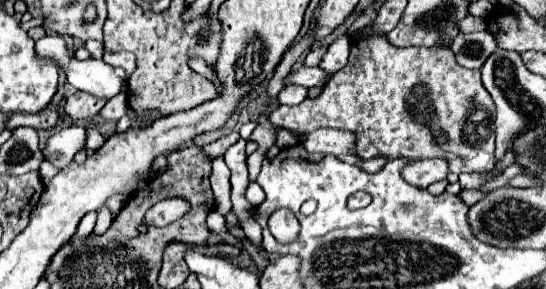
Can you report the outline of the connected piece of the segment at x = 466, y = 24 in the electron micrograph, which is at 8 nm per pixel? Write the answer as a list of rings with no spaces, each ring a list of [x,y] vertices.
[[[467,16],[463,20],[459,20],[459,32],[477,32],[477,30],[485,30],[485,18],[475,18],[475,16]]]

